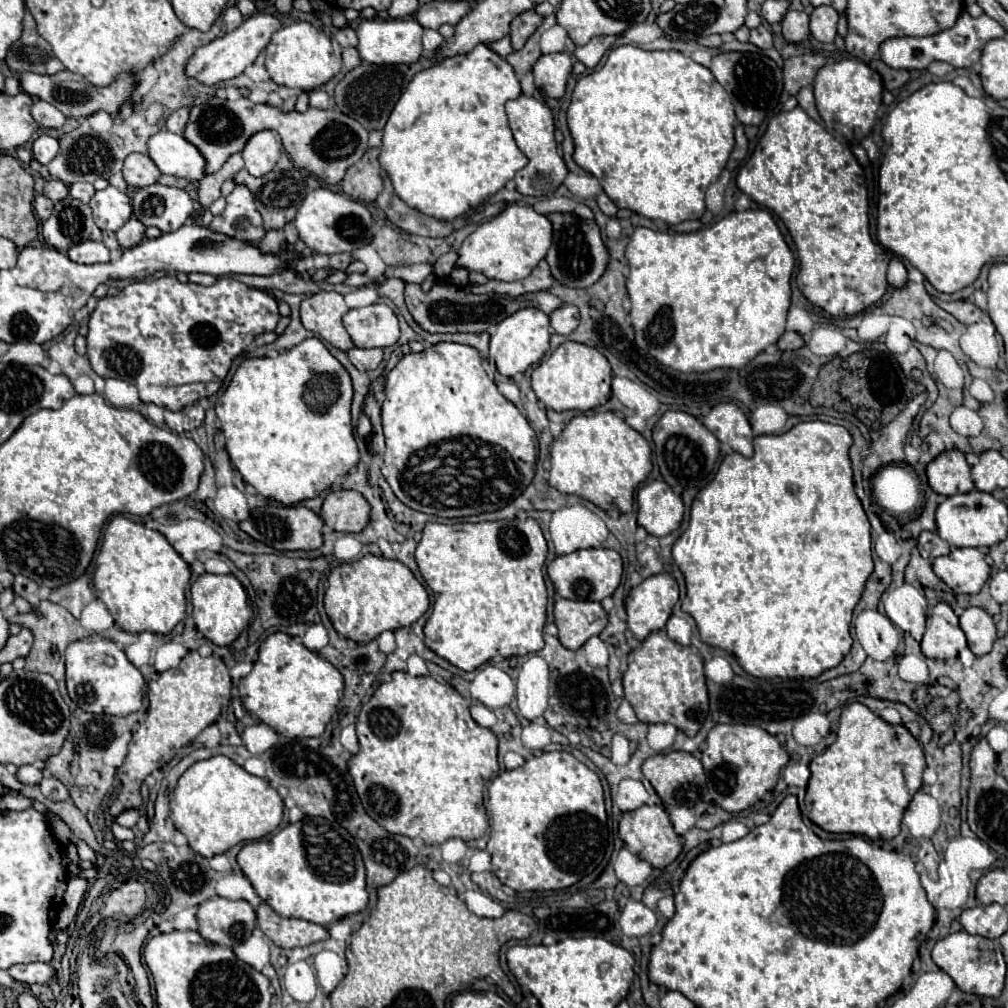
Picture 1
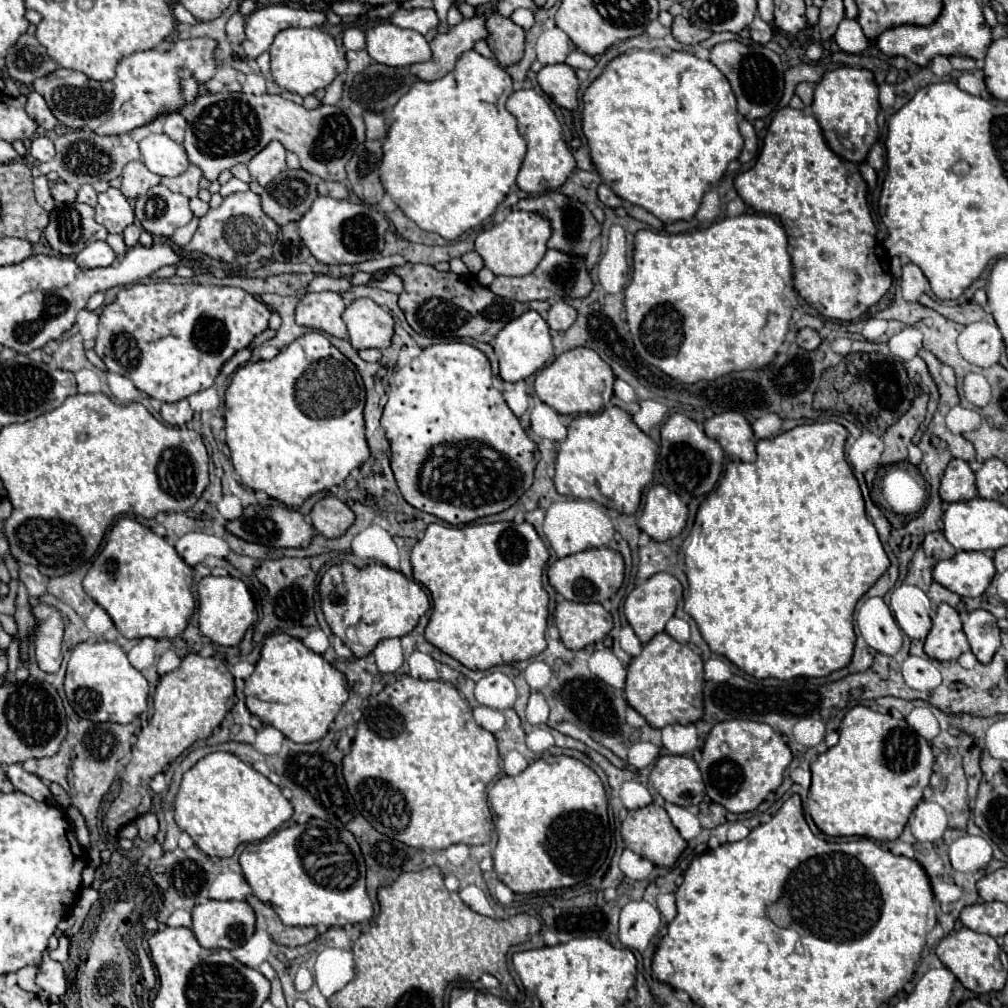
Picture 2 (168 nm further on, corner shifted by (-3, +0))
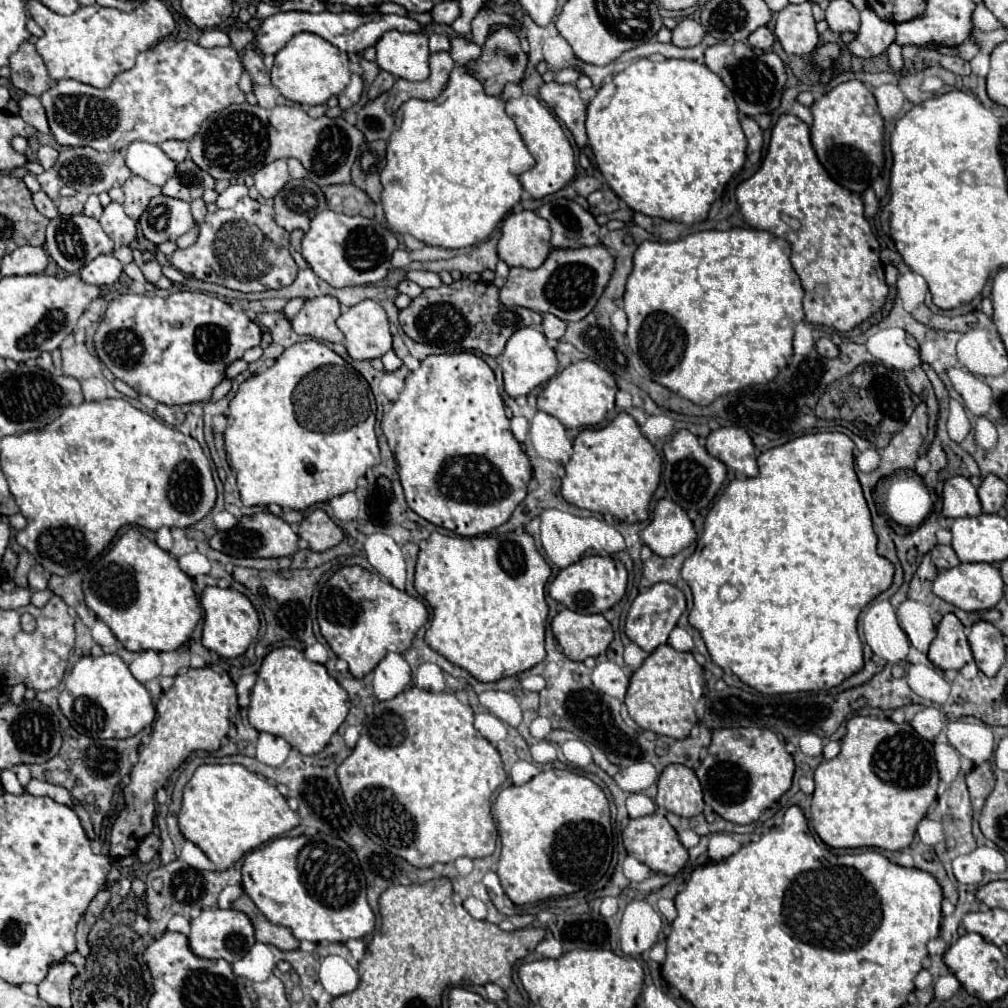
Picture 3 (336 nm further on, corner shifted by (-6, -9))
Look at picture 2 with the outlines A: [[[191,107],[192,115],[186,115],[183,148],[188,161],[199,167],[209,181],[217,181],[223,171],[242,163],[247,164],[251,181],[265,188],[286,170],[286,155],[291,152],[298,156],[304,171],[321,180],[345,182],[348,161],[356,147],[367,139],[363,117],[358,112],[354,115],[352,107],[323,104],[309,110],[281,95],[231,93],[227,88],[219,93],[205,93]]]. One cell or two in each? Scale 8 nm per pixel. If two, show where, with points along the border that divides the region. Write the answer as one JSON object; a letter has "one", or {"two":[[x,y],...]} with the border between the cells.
{"A":{"two":[[287,151],[274,139],[247,164]]}}

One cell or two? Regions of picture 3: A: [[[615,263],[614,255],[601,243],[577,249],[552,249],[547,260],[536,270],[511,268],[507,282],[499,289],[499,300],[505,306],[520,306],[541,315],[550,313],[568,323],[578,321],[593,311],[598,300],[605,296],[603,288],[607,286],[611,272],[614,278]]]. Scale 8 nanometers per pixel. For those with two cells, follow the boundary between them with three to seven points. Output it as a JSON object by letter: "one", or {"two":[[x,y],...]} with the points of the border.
{"A":"one"}

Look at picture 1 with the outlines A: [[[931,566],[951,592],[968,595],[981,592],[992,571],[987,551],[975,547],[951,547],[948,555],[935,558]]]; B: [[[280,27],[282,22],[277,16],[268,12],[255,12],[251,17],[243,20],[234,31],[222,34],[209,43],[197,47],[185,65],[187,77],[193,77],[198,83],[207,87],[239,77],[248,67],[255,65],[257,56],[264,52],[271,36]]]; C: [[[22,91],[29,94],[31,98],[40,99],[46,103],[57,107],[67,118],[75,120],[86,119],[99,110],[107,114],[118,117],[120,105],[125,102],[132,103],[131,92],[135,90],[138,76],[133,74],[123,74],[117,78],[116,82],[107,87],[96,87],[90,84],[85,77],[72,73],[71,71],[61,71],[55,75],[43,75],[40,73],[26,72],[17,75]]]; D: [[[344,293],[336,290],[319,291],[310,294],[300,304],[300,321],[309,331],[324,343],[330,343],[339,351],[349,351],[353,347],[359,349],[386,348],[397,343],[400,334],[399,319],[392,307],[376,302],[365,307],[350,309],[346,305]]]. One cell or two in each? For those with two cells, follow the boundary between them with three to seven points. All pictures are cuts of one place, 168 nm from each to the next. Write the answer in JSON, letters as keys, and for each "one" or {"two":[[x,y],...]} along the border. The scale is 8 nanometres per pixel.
{"A":"one","B":"one","C":"one","D":{"two":[[350,309],[341,318],[341,321],[354,346]]}}

